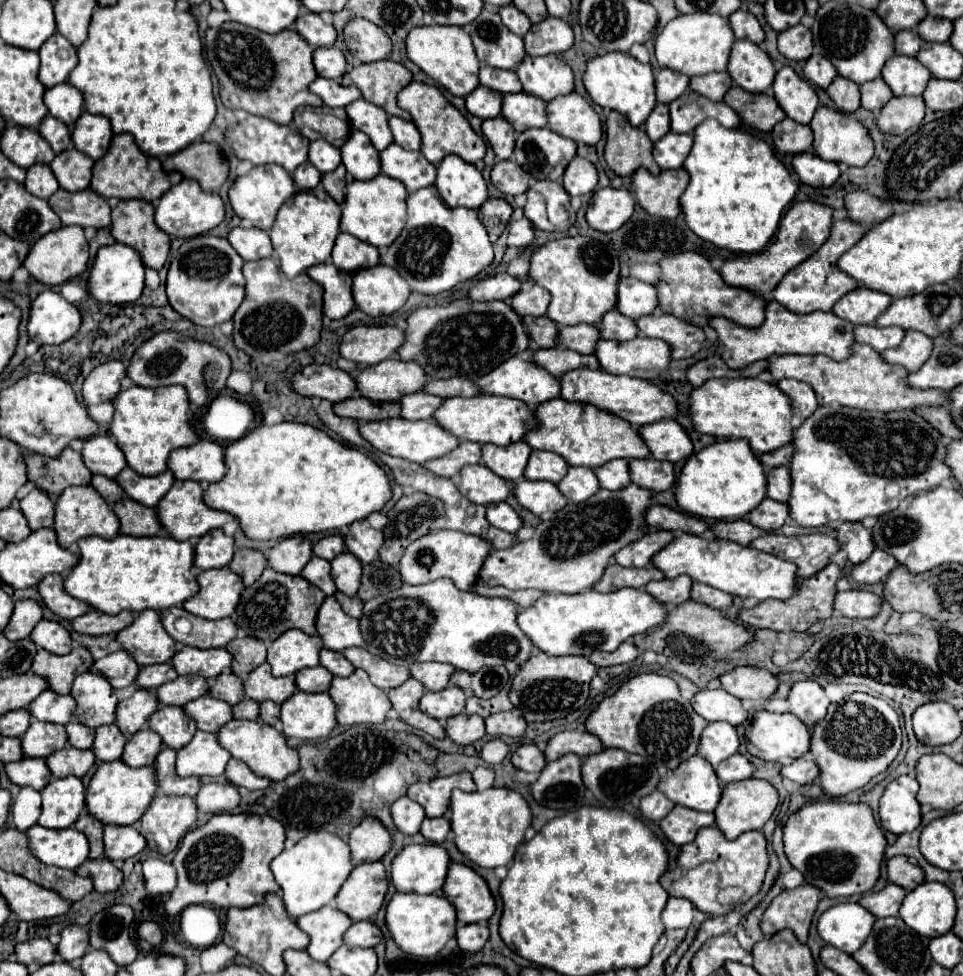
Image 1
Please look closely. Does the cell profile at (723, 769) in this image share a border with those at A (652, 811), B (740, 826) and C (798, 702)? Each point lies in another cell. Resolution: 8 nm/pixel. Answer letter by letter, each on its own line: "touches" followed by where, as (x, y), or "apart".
A: apart
B: touches (737, 781)
C: apart

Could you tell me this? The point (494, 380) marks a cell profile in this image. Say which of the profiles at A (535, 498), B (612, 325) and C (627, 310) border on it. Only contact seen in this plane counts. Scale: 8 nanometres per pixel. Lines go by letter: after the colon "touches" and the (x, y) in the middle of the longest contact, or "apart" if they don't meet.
A: apart
B: apart
C: apart

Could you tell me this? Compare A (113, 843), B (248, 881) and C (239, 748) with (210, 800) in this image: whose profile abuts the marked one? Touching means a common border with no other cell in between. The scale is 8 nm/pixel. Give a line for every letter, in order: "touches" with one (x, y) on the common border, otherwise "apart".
A: apart
B: touches (220, 813)
C: apart

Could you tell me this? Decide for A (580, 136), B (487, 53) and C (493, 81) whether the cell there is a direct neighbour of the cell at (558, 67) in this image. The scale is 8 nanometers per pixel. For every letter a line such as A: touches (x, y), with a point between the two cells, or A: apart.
A: touches (561, 95)
B: touches (520, 62)
C: touches (518, 79)

